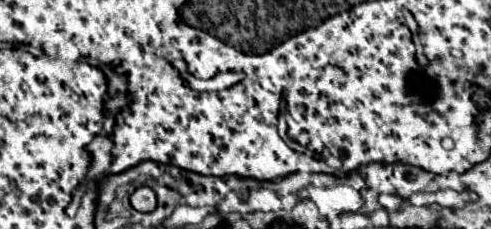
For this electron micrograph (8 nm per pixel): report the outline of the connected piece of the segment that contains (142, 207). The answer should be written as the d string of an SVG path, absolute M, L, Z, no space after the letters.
M137 187L135 193L131 195L131 205L139 213L151 213L157 207L157 197L149 187Z

